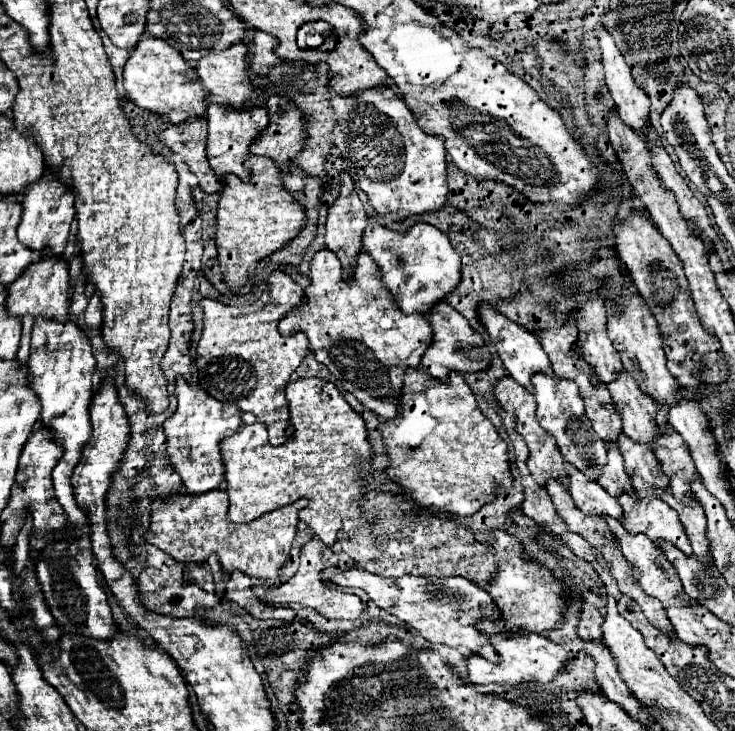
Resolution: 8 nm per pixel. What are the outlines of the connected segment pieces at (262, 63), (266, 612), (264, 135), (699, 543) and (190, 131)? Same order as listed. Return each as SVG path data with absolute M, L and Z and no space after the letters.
M254 30L252 42L250 42L250 70L254 74L262 74L268 66L278 62L278 56L274 54L274 46L276 46L276 38L268 32L262 30Z
M234 572L228 580L226 586L226 598L234 604L238 604L240 608L244 608L250 616L254 618L274 618L274 620L294 620L294 610L290 608L270 608L264 602L260 602L254 594L252 594L252 578L242 576L242 572Z
M276 98L276 100L268 100L268 126L260 132L258 138L254 138L254 142L250 144L250 154L262 154L262 156L268 156L272 158L282 170L280 178L282 178L282 184L288 192L298 192L304 188L304 172L300 168L296 168L292 164L292 158L302 150L302 142L304 142L304 136L302 136L302 112L298 112L298 108L290 102L290 100L282 100L282 98Z
M654 488L652 494L660 500L664 500L666 504L670 504L678 516L680 516L680 522L688 534L688 540L692 544L692 550L694 554L700 558L700 560L710 560L710 550L708 550L708 538L706 538L706 514L700 506L698 500L690 498L686 502L680 502L672 496L672 492L668 488Z
M202 116L188 118L186 122L180 124L170 124L160 132L148 132L148 134L164 142L164 146L168 146L172 154L182 156L190 172L198 176L200 188L204 192L220 192L222 182L220 178L216 178L216 172L208 166L208 158L206 158L208 126Z

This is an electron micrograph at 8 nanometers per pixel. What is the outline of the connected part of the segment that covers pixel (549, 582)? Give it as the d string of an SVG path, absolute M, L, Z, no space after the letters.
M492 530L494 544L492 544L492 554L496 558L496 574L486 582L486 590L492 596L494 604L500 610L498 620L480 620L476 628L480 632L544 632L548 628L556 628L564 620L564 600L566 600L566 588L558 584L558 580L552 576L550 570L526 562L522 554L522 544L506 534L504 530Z

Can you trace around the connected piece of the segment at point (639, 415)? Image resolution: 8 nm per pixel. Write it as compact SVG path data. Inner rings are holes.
M628 370L618 372L618 378L608 384L614 406L622 418L622 432L632 440L650 444L654 440L656 426L656 400L640 390L640 382L634 380L634 374Z

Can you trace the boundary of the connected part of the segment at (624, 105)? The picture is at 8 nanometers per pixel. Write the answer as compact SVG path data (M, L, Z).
M596 26L592 30L594 38L598 40L600 46L600 62L604 68L604 78L606 86L616 102L616 110L622 116L626 124L630 124L634 130L642 132L642 124L648 122L648 108L650 100L644 94L642 88L636 86L628 64L624 62L624 56L614 44L614 38L606 32L604 26Z

